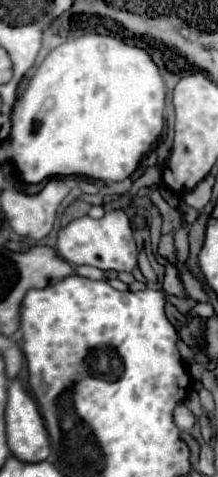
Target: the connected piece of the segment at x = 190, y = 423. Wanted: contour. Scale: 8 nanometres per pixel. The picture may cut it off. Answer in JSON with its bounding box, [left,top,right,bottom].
[174,404,196,432]

